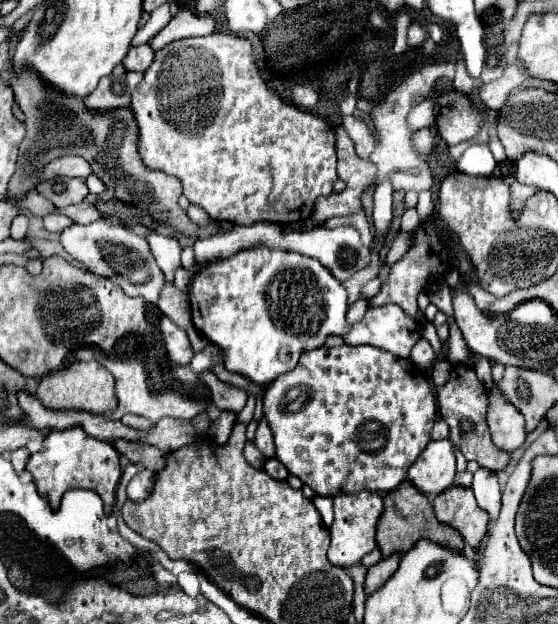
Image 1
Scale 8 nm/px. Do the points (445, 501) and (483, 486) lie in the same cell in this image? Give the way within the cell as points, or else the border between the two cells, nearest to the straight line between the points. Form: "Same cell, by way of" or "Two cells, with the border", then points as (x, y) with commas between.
Two cells, with the border (471, 487), (473, 493), (475, 494), (475, 499), (477, 500), (478, 506), (480, 506), (482, 510), (485, 510), (488, 513), (488, 524), (490, 528)

